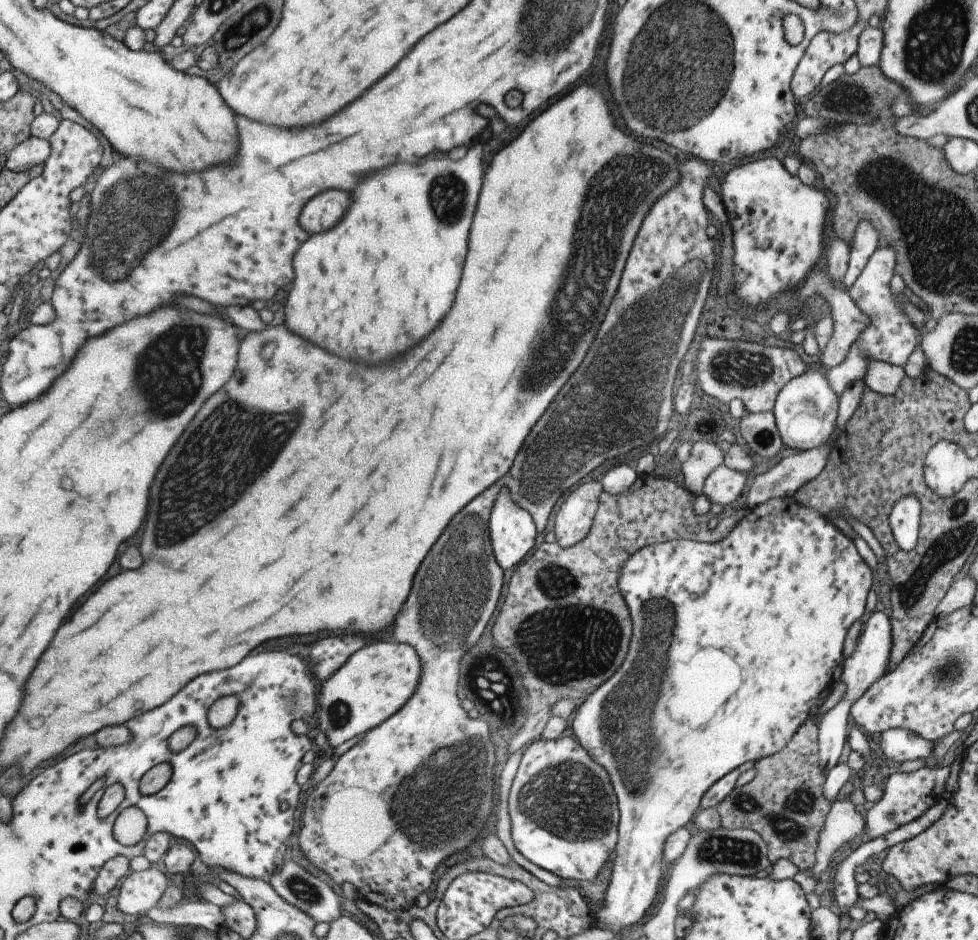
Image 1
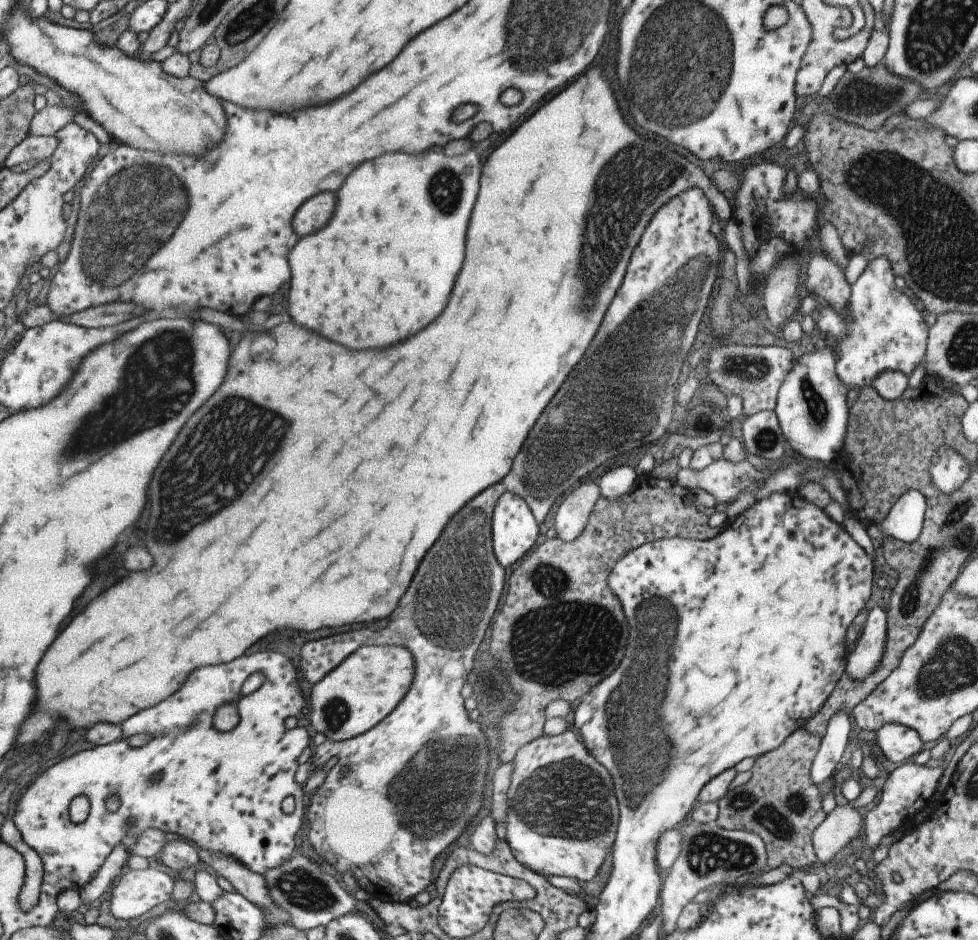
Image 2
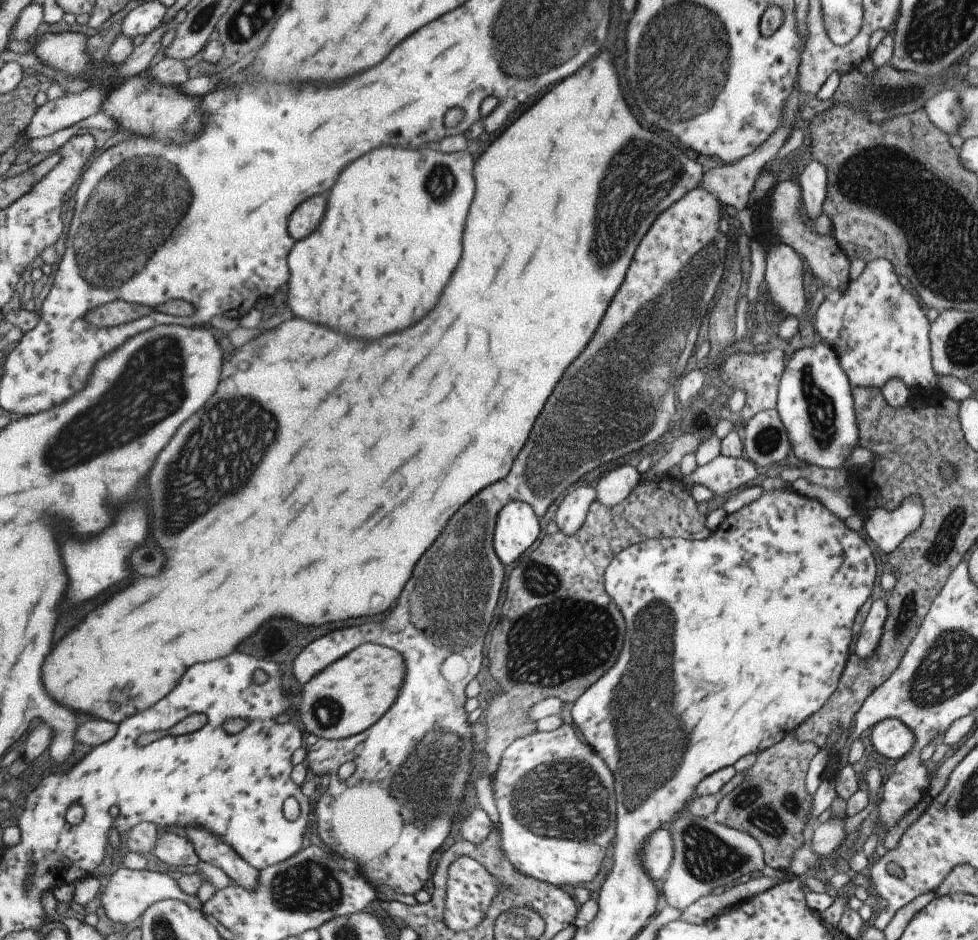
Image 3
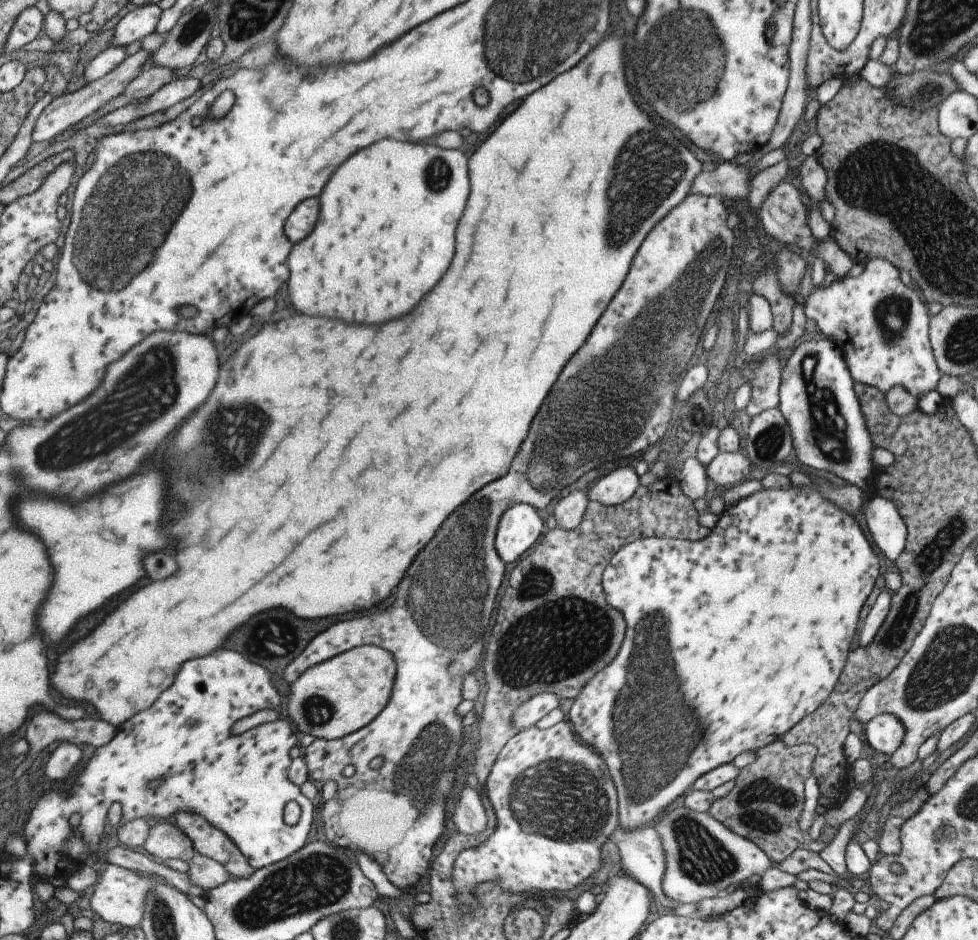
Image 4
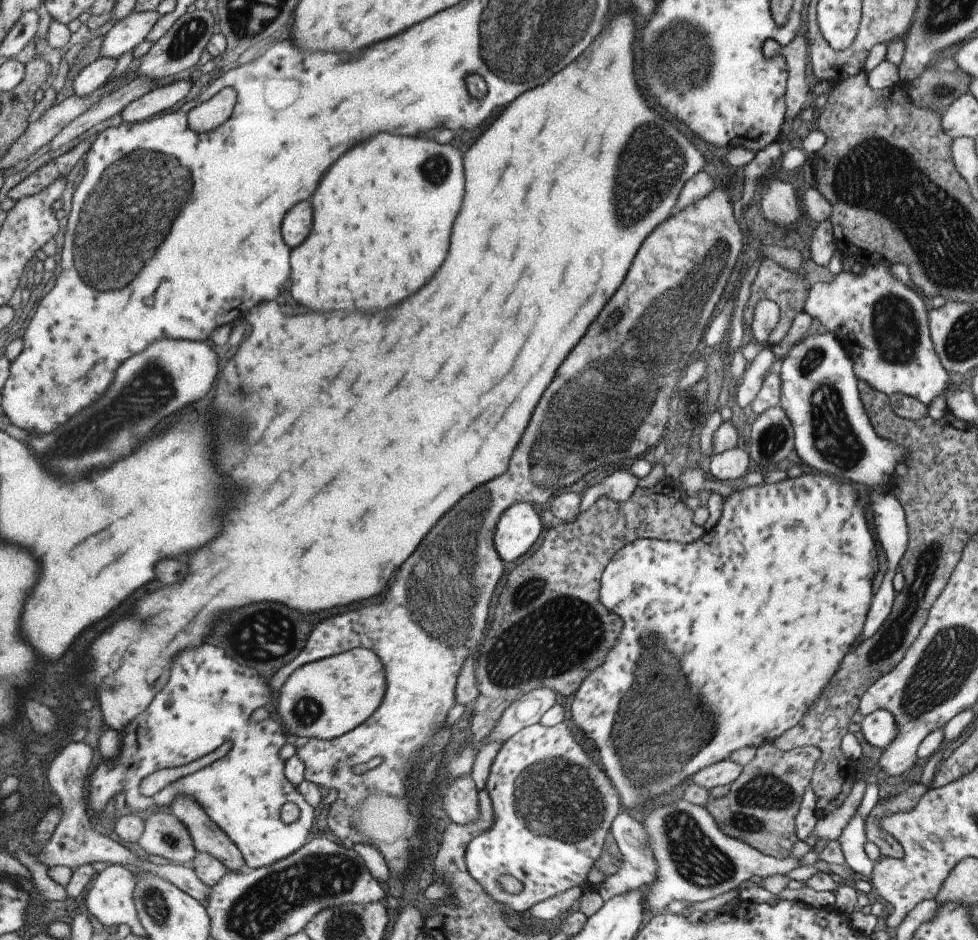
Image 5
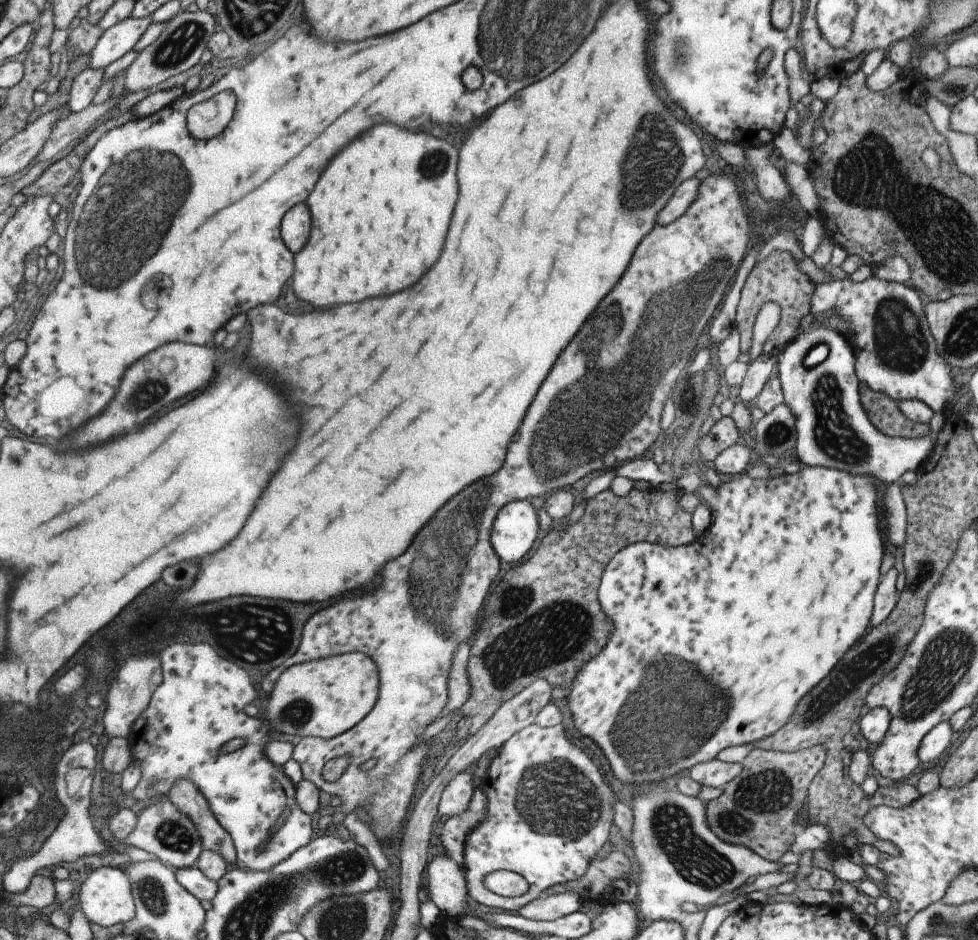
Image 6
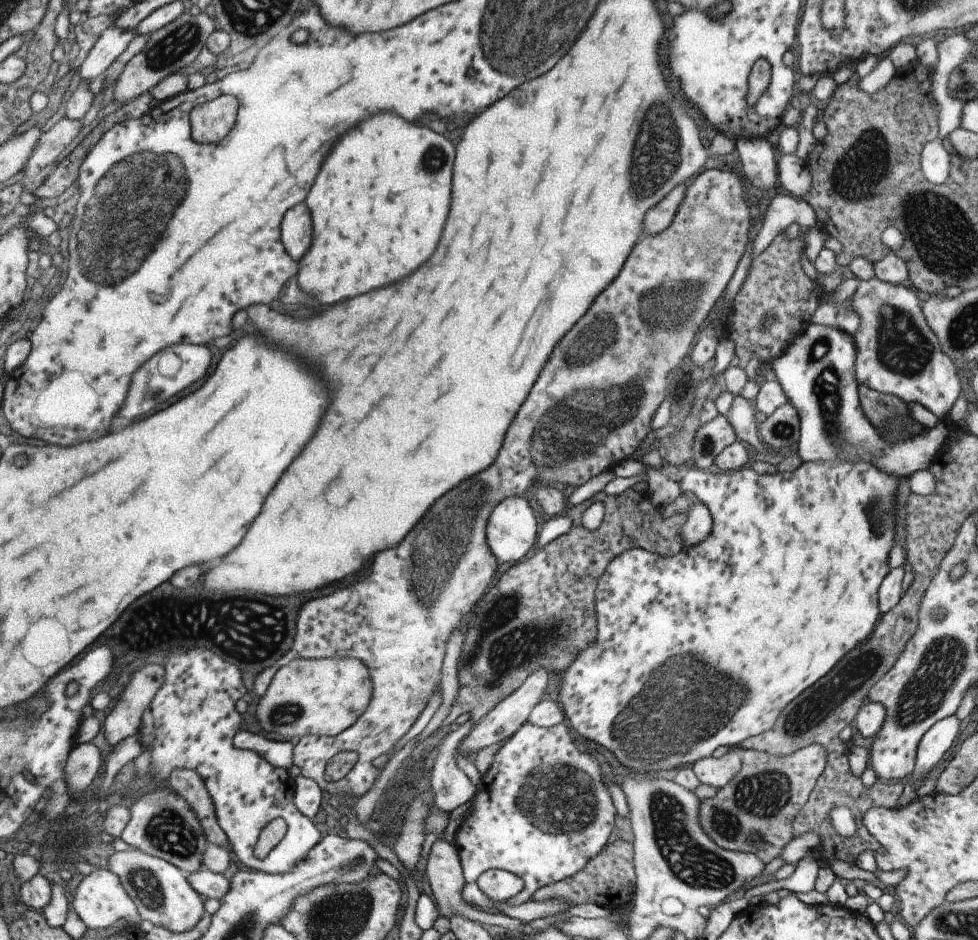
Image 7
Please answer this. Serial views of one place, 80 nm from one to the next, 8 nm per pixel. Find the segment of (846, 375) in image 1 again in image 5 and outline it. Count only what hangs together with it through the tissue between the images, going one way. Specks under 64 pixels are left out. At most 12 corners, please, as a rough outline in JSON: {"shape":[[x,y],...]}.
{"shape":[[889,264],[813,284],[857,381],[925,406],[947,393],[928,301]]}

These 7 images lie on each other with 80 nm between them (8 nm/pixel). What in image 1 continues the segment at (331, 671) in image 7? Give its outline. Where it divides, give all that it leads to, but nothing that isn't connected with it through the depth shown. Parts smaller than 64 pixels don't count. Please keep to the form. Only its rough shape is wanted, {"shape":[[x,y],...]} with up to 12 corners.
{"shape":[[367,643],[328,676],[319,728],[334,749],[395,714],[421,661]]}

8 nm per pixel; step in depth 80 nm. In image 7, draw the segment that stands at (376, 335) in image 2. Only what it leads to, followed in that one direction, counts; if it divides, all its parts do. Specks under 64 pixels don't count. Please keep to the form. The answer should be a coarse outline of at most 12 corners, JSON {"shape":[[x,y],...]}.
{"shape":[[395,114],[349,130],[307,204],[299,286],[335,304],[435,250],[453,146]]}

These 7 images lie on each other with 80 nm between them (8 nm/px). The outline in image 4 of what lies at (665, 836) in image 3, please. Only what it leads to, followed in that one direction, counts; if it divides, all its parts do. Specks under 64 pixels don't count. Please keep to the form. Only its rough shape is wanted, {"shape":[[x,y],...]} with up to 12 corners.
{"shape":[[653,826],[610,838],[619,869],[639,881],[661,905],[676,903],[661,890],[664,850]]}

